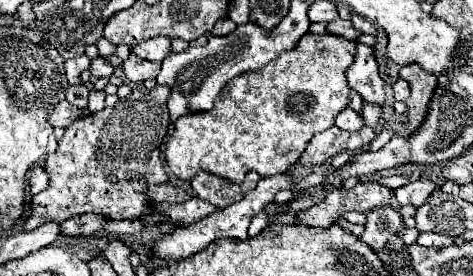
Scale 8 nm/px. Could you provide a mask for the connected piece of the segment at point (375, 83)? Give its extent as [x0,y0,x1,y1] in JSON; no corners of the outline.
[347,43,385,103]

